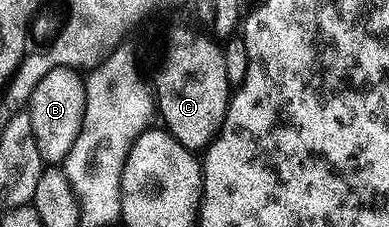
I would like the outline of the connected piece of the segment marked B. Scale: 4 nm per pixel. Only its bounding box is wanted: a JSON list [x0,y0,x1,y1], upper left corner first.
[27,66,85,164]

